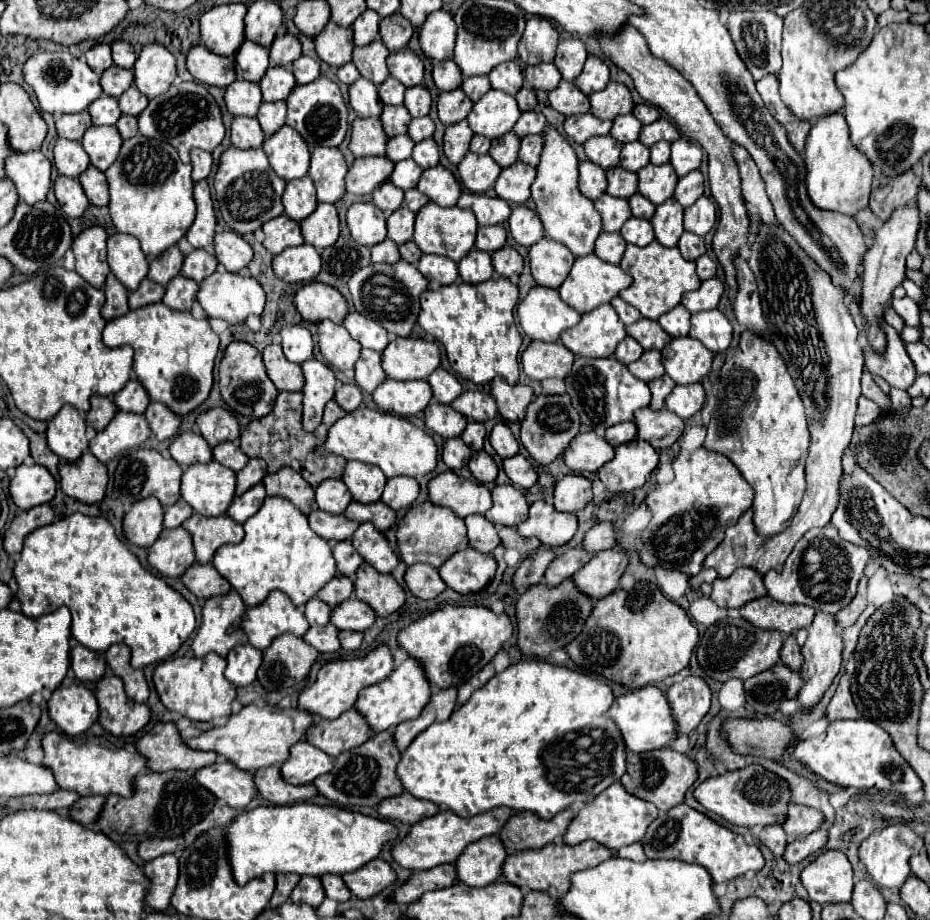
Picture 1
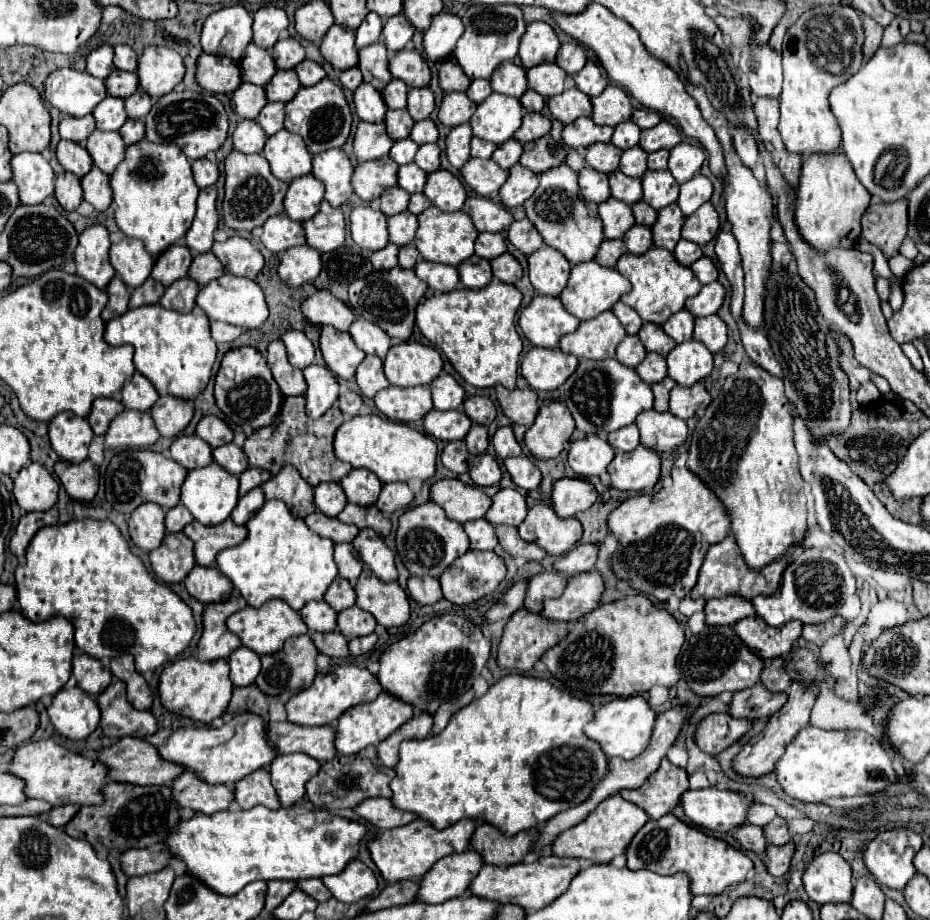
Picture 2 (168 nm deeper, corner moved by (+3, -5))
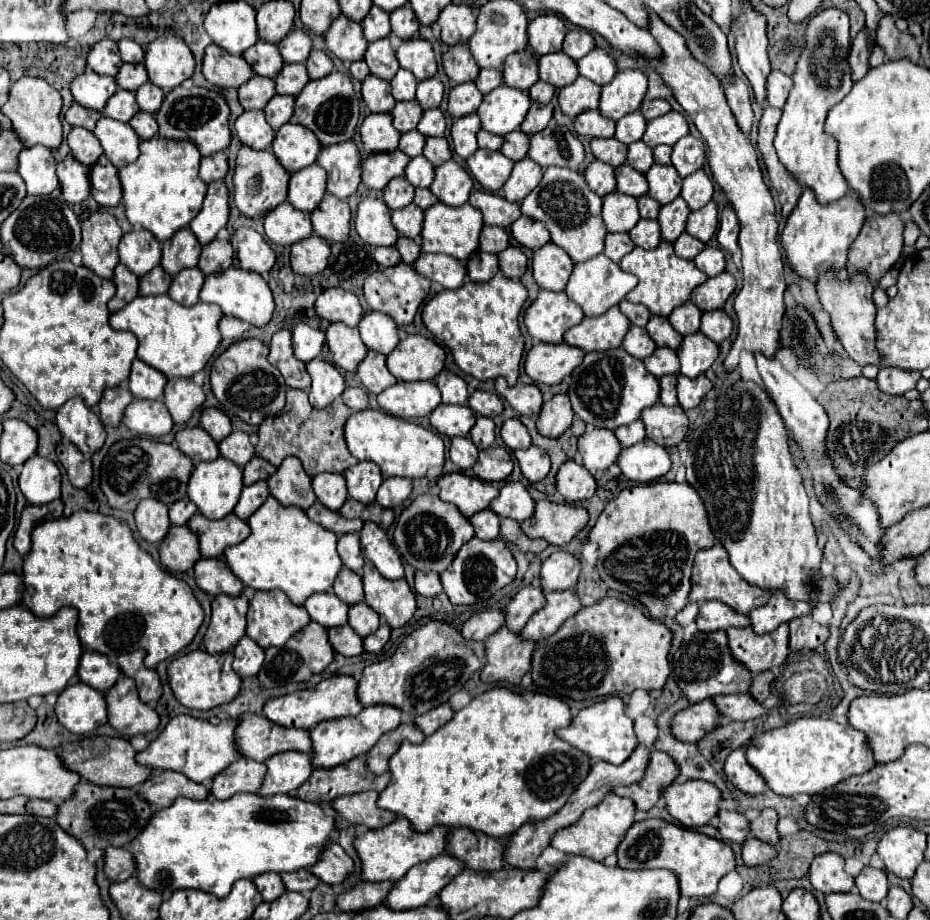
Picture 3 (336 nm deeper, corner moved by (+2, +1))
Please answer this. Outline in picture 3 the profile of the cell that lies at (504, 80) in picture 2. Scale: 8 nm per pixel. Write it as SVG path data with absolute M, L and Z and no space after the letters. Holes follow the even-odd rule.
M523 49L519 53L511 53L503 65L503 81L509 87L527 91L539 79L539 63L533 51Z

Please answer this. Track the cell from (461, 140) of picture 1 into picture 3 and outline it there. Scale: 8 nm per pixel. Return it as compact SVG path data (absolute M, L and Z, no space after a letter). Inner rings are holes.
M471 113L467 117L461 117L453 123L451 127L451 139L453 139L453 147L455 147L455 153L461 157L461 159L467 159L469 155L473 155L477 151L477 131L481 129L481 123L479 123L479 115L477 113Z

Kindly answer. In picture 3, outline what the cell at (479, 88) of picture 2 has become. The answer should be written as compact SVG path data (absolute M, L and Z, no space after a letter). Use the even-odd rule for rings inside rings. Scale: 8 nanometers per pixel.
M481 69L479 77L475 79L477 89L487 95L489 91L493 91L495 87L499 87L503 83L503 73L499 69Z

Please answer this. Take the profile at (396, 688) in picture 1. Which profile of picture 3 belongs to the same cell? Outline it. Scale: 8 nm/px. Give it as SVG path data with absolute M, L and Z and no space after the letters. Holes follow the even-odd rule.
M371 705L365 707L357 717L347 717L347 719L337 719L337 721L323 721L317 727L311 729L311 765L313 769L331 769L337 765L343 765L359 755L365 755L383 733L397 729L401 723L401 711L397 707L389 705Z

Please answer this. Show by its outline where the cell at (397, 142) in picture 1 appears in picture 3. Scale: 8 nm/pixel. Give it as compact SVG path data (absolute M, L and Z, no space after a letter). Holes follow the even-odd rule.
M417 129L415 131L407 131L401 135L401 141L399 141L399 149L403 153L407 153L409 157L417 157L423 153L423 143L425 143L425 135L421 135Z

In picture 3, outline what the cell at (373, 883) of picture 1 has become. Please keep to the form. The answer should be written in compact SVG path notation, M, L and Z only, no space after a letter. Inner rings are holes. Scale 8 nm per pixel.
M327 843L327 847L323 847L319 863L315 863L315 867L311 867L309 871L323 883L337 885L353 871L353 861L339 843Z

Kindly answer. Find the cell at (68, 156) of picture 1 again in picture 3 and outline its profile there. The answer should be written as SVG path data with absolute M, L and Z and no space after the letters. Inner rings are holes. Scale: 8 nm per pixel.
M73 127L67 135L67 141L73 157L83 165L93 165L103 155L101 143L97 143L97 137L89 129Z

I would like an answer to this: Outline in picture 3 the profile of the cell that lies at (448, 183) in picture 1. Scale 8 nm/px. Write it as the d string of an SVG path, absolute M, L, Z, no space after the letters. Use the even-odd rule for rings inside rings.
M451 159L435 169L435 181L429 189L447 205L463 205L473 189L473 179L457 161Z

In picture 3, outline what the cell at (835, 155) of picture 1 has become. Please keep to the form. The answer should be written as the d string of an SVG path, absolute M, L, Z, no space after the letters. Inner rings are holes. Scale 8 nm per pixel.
M803 191L797 207L789 215L785 229L781 233L781 247L785 251L785 263L803 279L817 283L817 279L827 271L841 271L847 261L847 251L857 239L865 223L865 207L859 197L849 191L843 199L819 205L811 191Z

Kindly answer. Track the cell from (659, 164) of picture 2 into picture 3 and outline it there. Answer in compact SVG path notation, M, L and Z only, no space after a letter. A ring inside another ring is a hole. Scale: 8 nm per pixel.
M659 145L653 149L653 155L655 155L655 163L659 165L671 165L671 147L669 145Z

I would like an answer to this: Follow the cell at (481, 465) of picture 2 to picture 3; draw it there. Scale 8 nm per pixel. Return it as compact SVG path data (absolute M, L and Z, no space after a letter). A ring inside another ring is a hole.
M487 447L481 451L473 471L483 481L503 481L513 471L513 457L505 447Z

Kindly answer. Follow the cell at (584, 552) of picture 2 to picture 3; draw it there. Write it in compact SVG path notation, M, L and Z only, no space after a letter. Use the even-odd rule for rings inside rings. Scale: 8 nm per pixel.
M557 551L549 559L543 561L539 583L545 593L565 591L565 589L575 587L579 573L581 573L581 563L573 555Z

